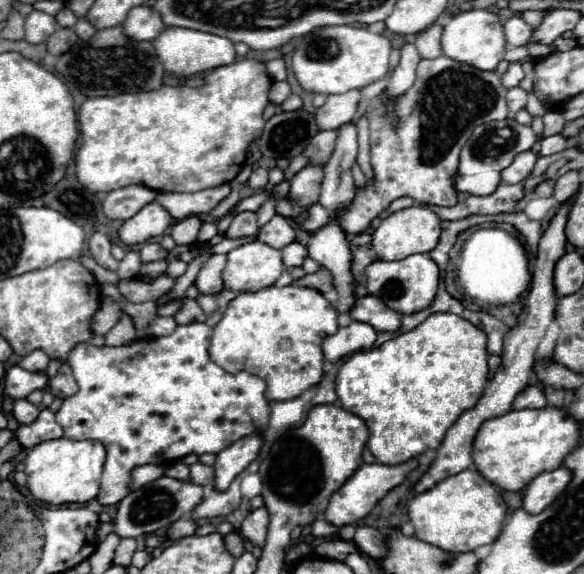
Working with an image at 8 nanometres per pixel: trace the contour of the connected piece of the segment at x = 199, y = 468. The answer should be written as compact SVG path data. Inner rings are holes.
M196 462L190 466L190 478L196 484L210 484L214 480L214 468L202 462Z

